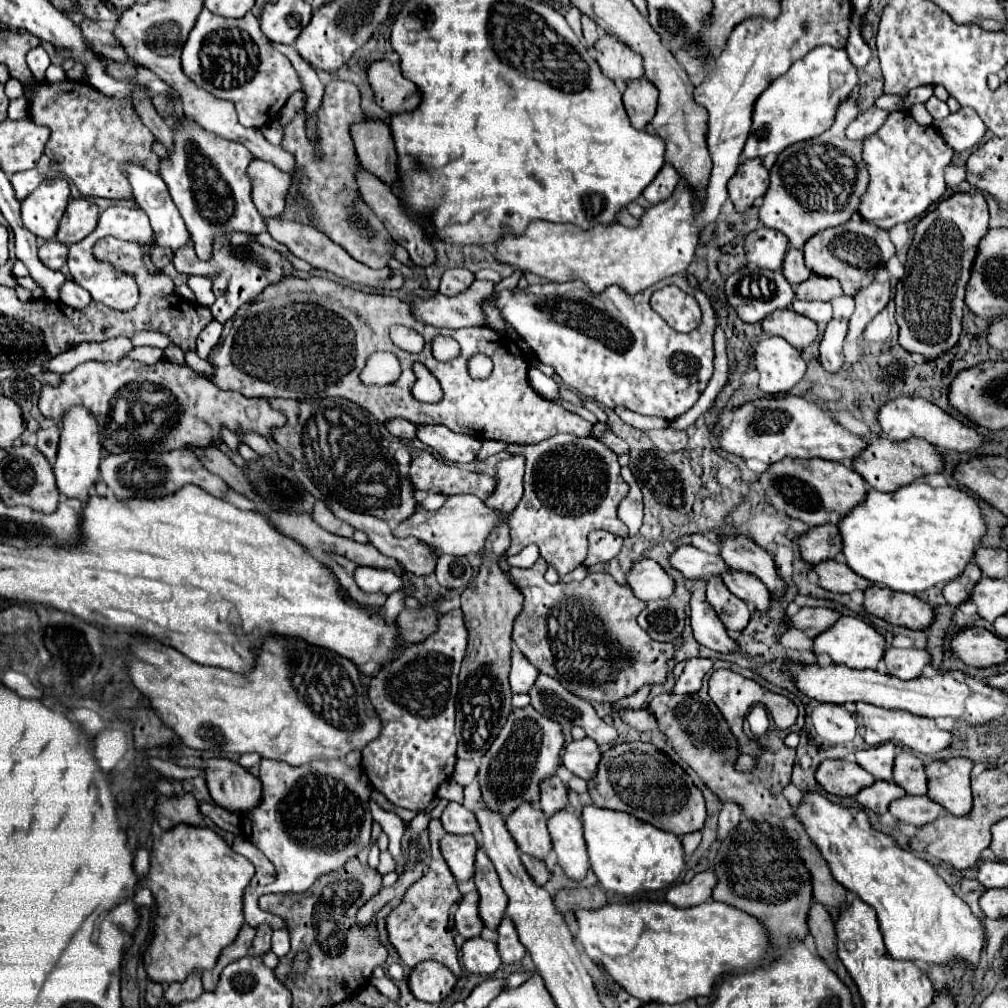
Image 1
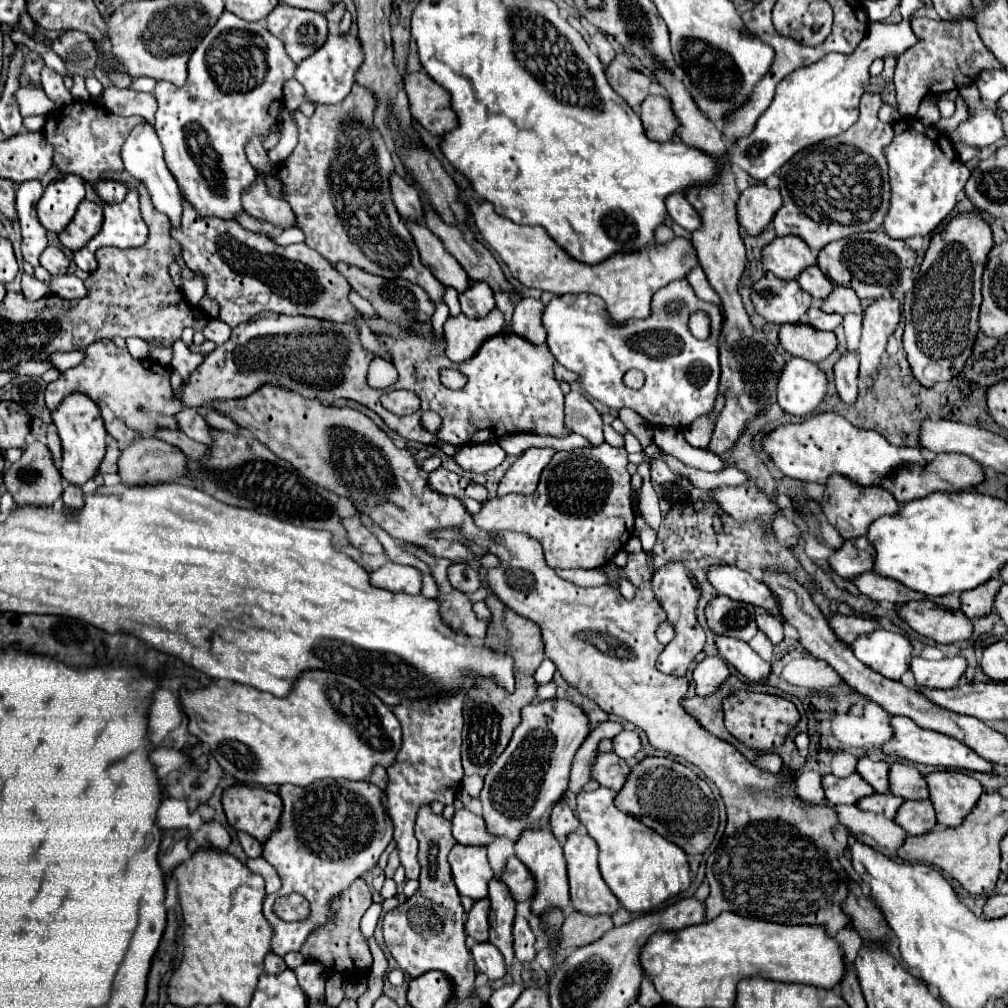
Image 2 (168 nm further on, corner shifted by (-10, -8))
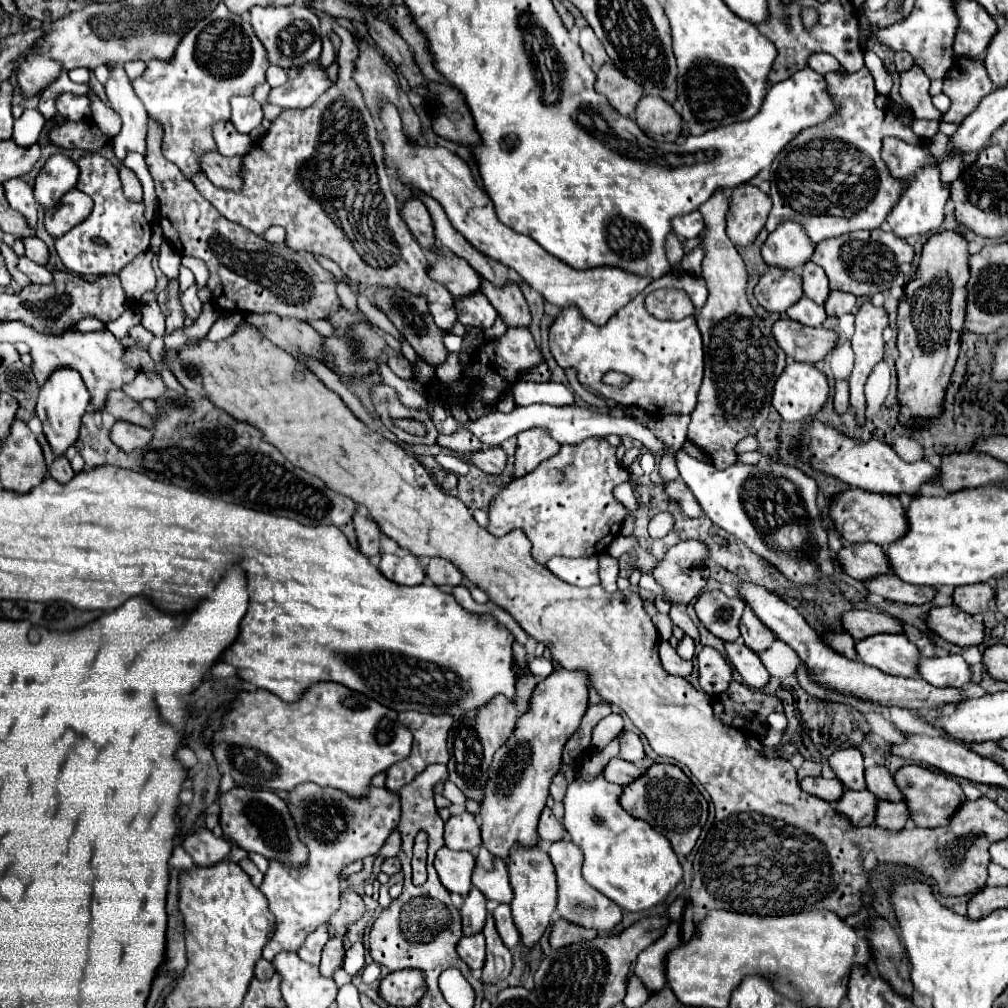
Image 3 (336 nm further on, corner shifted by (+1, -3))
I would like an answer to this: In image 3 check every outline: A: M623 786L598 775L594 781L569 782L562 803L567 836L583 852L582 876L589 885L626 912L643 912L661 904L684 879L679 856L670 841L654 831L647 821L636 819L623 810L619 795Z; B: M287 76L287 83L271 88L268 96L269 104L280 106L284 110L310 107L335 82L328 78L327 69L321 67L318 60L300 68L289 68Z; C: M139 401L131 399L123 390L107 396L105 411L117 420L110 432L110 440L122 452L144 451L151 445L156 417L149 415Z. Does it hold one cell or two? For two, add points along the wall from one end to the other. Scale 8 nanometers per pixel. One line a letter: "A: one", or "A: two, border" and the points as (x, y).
A: one
B: one
C: two, border (117, 421), (124, 420), (152, 430)

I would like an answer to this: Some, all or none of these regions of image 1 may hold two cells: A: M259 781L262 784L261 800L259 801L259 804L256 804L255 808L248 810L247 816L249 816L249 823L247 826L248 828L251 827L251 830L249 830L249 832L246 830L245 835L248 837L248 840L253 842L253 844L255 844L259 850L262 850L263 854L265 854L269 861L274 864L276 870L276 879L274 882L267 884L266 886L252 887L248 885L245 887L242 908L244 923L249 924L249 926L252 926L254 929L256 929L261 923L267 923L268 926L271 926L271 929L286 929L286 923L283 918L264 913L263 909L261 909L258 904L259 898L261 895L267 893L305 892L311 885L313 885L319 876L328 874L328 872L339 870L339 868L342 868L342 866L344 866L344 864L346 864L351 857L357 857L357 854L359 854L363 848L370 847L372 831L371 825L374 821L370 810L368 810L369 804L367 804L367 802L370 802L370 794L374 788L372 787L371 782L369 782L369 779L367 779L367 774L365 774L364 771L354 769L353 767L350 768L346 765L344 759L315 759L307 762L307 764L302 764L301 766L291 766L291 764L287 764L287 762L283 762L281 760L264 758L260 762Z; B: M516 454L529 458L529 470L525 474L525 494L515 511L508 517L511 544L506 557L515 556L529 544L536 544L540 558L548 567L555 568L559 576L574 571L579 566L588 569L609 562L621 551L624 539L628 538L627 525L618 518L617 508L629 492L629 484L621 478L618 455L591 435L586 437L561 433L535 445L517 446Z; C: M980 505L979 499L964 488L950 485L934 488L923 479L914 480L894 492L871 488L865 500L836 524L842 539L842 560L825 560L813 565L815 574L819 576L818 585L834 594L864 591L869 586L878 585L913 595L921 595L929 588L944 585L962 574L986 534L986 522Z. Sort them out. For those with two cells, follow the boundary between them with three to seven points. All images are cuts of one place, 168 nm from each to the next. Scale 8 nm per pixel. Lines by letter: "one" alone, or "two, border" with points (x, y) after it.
A: one
B: two, border (624, 538), (611, 531), (600, 528), (594, 529), (587, 536), (587, 553), (582, 564)
C: two, border (842, 559), (852, 571), (867, 579), (873, 585)

